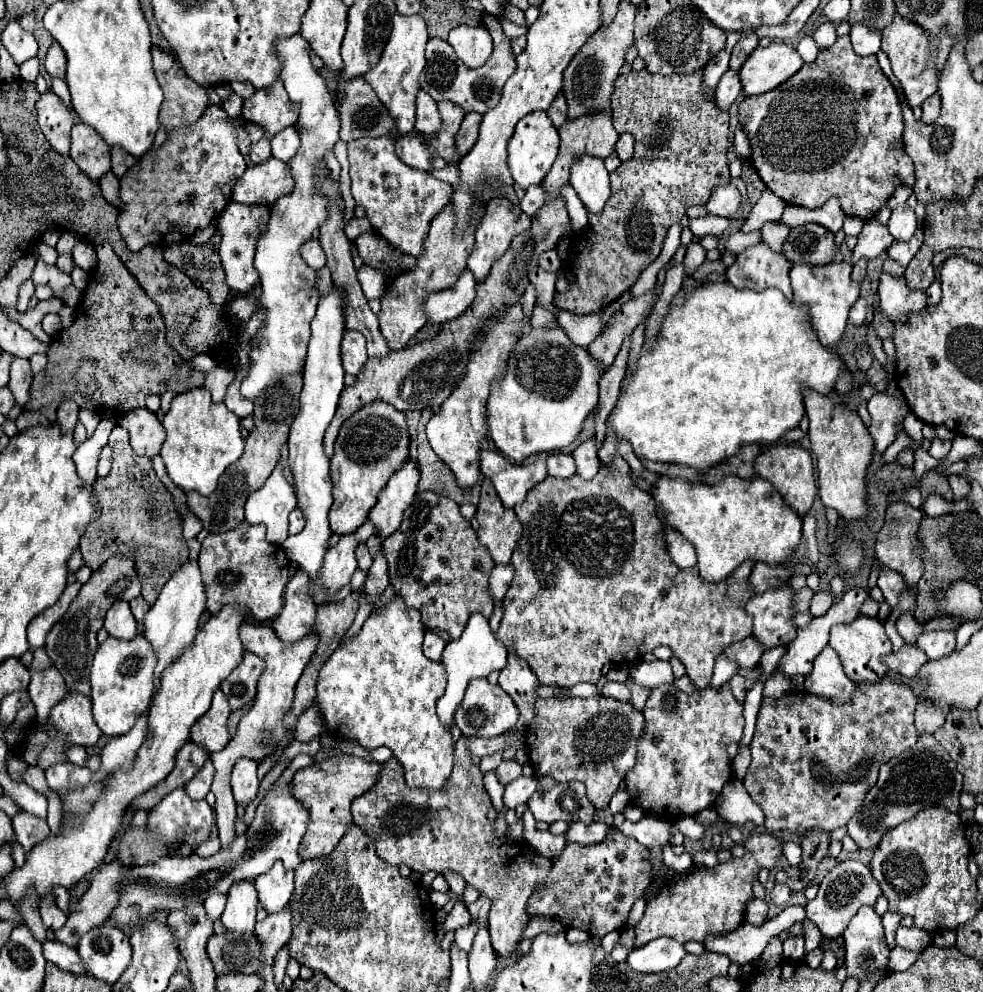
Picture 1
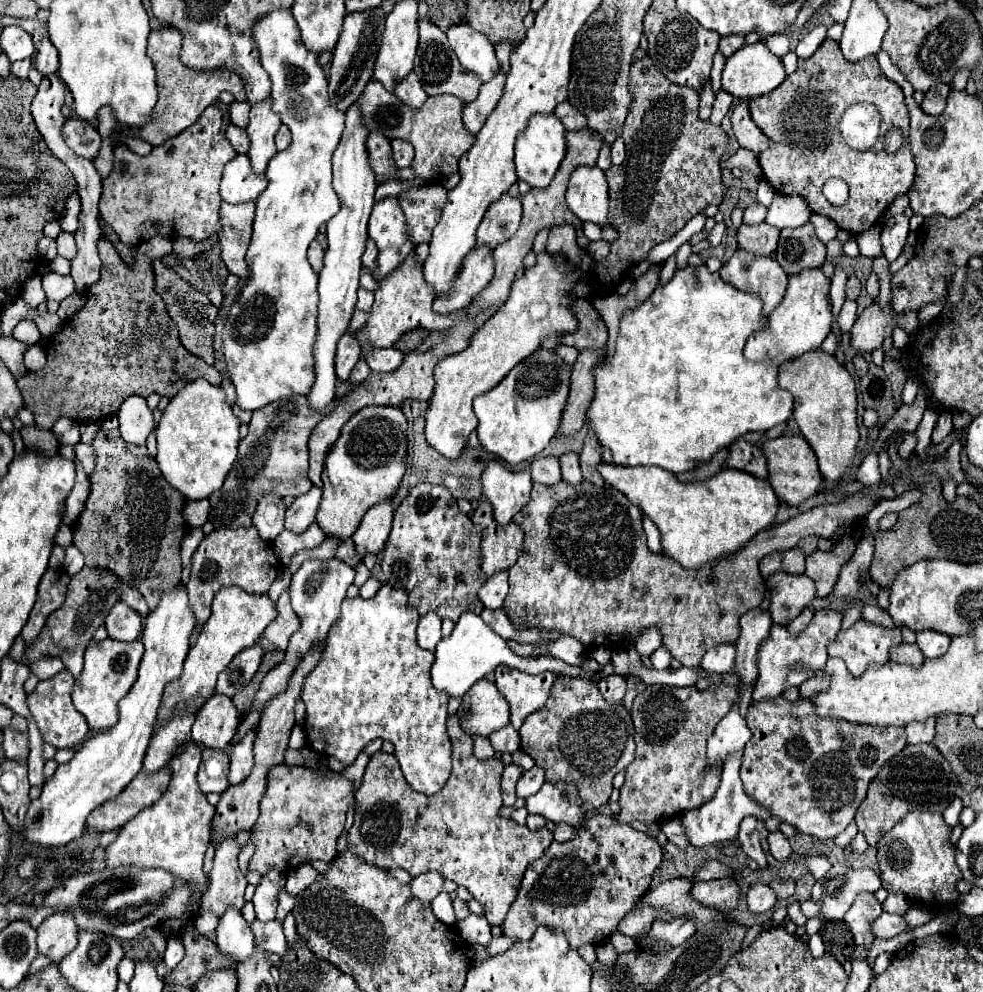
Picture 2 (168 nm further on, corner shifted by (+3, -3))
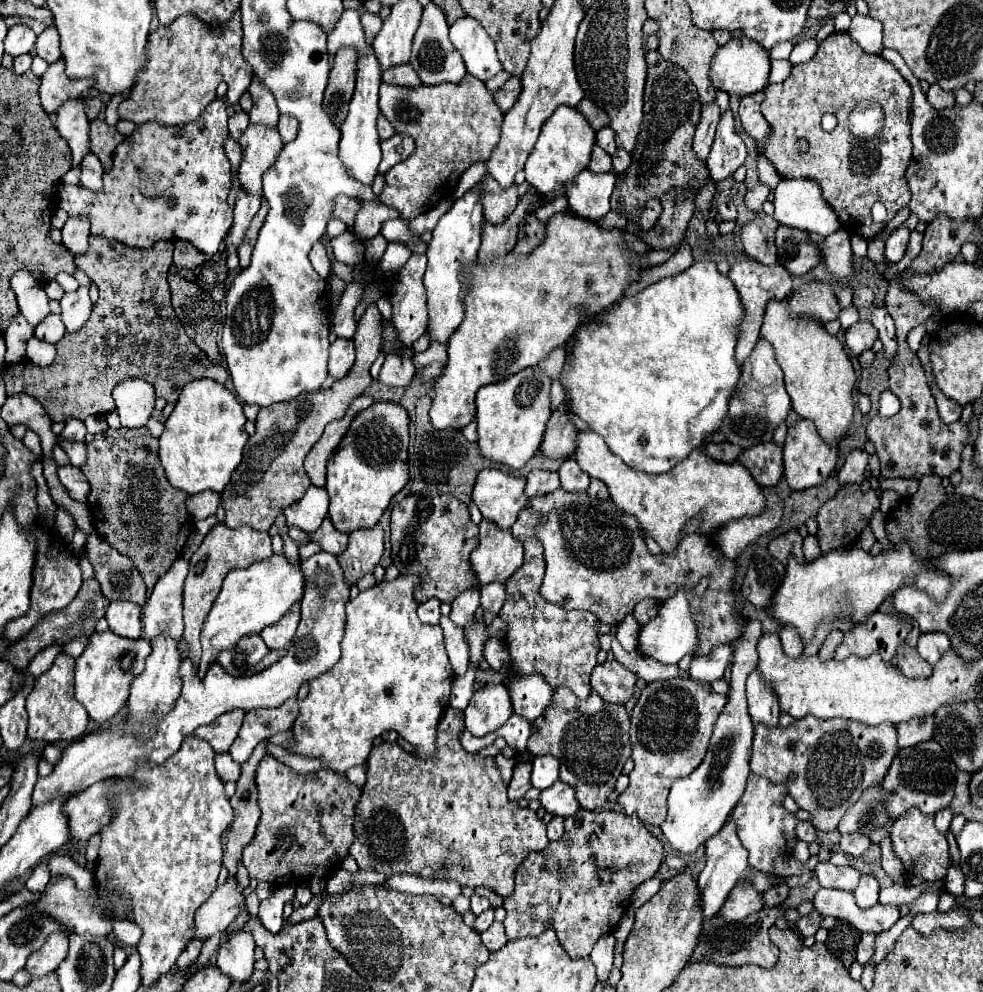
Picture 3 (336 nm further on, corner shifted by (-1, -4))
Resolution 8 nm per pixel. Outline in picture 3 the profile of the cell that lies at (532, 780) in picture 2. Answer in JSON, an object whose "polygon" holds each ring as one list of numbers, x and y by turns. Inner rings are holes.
{"polygon":[[537,756,533,760,533,786,539,790,549,788,555,780,559,780,559,760,555,756]]}

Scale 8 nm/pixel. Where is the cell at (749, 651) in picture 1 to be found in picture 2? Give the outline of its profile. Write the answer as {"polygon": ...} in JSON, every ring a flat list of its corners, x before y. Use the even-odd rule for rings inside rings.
{"polygon":[[725,643,709,649,701,659,701,669,707,673,729,673,735,667,735,645]]}

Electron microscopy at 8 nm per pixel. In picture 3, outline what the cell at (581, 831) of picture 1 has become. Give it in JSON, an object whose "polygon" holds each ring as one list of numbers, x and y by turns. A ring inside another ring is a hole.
{"polygon":[[555,816,555,818,549,822,549,826,547,826,547,836,549,836,549,840,561,838,563,832,565,832,565,830,563,830,563,818]]}

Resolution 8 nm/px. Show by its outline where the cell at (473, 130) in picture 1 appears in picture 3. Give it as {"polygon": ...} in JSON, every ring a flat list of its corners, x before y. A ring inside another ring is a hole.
{"polygon":[[511,76,511,78,505,82,505,86,503,86,499,92,495,92,495,102,497,102,497,106,499,106,503,112,509,110,509,108,517,102,519,92,521,92,521,78,519,78,519,76]]}

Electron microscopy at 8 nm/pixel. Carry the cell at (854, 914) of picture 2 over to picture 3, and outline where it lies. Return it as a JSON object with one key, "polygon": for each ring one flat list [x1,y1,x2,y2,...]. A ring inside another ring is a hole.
{"polygon":[[871,874,861,876,859,886,857,886,853,895,856,903,861,908,867,908,867,906,877,904,877,898,879,898,879,882,877,882,877,878,871,876]]}

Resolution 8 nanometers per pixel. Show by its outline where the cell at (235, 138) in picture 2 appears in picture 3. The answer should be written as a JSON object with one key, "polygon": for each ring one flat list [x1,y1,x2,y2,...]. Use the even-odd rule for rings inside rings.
{"polygon":[[241,110,241,112,235,112,231,118,229,118,229,134,233,134,235,140,239,140,239,136,245,132,249,124,249,118,247,114]]}

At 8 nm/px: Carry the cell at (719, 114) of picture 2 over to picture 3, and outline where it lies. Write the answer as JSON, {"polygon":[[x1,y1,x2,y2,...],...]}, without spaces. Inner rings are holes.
{"polygon":[[727,110,721,116,721,122,717,126,717,134,707,158,707,168,711,170,711,178,715,182,725,180,731,176,743,162,745,162,747,150,741,140,741,136,735,134,735,124,731,118,731,110]]}

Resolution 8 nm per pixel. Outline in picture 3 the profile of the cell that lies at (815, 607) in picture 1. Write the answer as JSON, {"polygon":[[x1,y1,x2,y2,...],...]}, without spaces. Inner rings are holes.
{"polygon":[[781,628,781,630,779,630,779,638,781,638,783,652,785,652,789,658,799,658,799,656,801,656,801,652,803,652,803,642,801,642,797,630,793,630,793,628]]}

